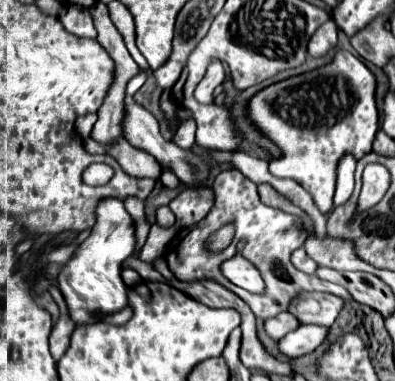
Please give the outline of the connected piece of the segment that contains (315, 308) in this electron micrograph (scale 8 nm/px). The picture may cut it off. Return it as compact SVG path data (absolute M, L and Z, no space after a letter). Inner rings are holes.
M301 293L297 295L289 311L301 321L301 323L315 323L331 327L341 313L345 301L331 293Z

